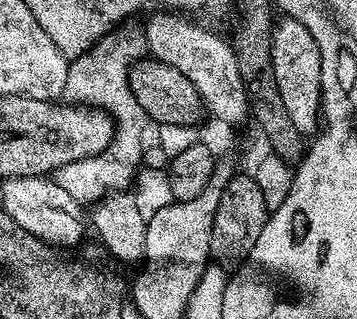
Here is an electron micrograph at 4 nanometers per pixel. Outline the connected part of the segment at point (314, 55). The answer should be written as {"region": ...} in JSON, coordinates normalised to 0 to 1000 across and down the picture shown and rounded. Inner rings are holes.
{"region":[[[787,53],[759,85],[759,216],[770,216],[770,266],[782,266],[782,304],[793,304],[793,332],[804,342],[804,367],[815,367],[815,392],[849,429],[891,420],[899,367],[899,169],[894,141],[882,141],[882,116],[835,60]]]}

